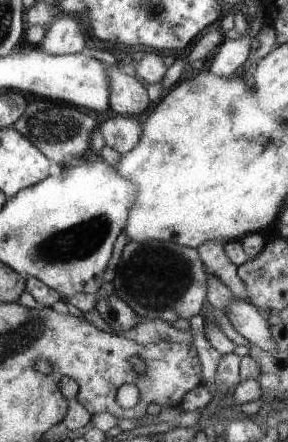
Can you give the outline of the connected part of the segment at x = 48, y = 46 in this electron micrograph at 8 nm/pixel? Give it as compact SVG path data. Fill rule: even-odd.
M73 16L61 17L53 20L49 29L46 30L39 48L48 55L72 55L81 53L85 40L81 36L81 30L77 28L79 24L73 20Z

